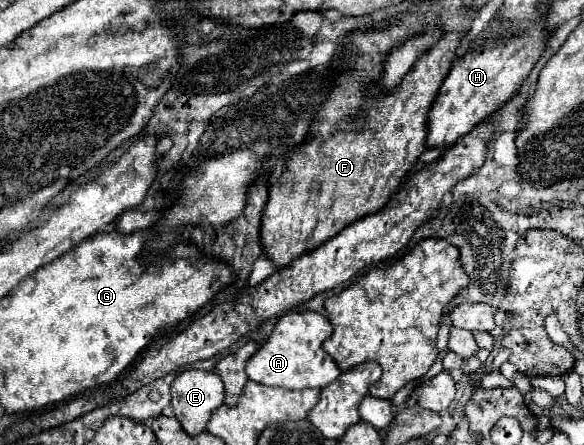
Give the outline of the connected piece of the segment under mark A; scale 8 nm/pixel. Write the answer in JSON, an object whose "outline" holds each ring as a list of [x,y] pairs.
{"outline":[[[287,312],[279,316],[269,340],[249,358],[245,364],[245,372],[249,380],[265,384],[265,386],[281,386],[289,390],[303,388],[325,388],[341,370],[335,360],[323,352],[321,344],[331,336],[329,320],[319,312]]]}

